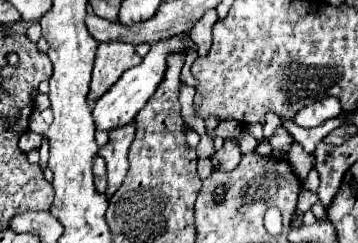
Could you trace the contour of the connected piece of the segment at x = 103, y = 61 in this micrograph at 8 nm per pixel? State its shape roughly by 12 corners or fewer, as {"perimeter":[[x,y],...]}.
{"perimeter":[[100,43],[90,99],[100,99],[142,57],[130,43]]}

